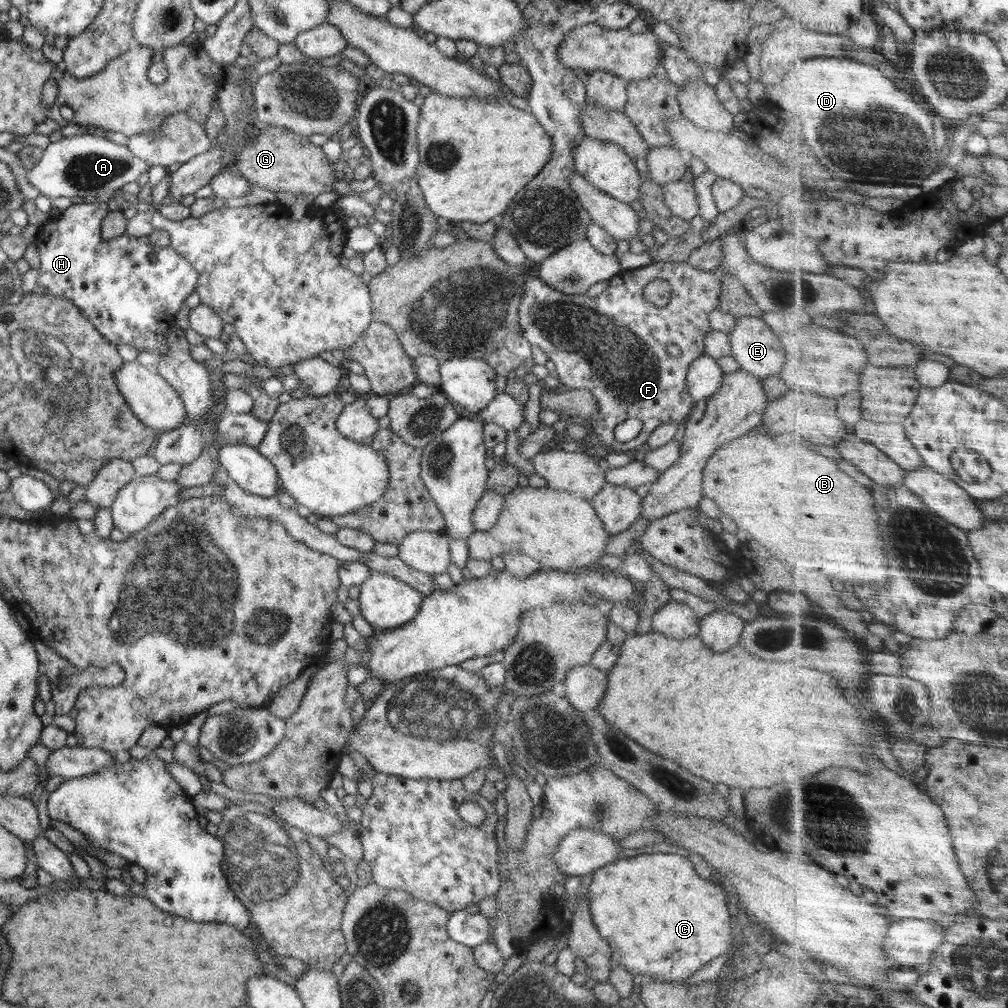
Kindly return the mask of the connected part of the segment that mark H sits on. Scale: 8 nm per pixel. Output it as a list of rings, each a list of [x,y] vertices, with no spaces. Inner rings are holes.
[[[89,199],[84,203],[73,204],[67,210],[64,210],[58,220],[49,218],[45,224],[33,229],[32,237],[34,242],[39,246],[38,252],[41,260],[41,265],[39,267],[40,275],[38,276],[38,283],[35,292],[41,293],[43,291],[42,288],[46,288],[48,294],[64,297],[70,300],[70,302],[73,302],[88,317],[88,320],[90,320],[90,322],[96,327],[96,330],[111,343],[116,345],[128,343],[130,346],[137,348],[138,352],[139,350],[148,348],[152,350],[152,352],[158,352],[155,354],[158,354],[159,360],[162,360],[162,358],[168,358],[169,353],[166,332],[171,326],[171,323],[173,322],[172,319],[176,313],[180,308],[182,308],[182,306],[184,306],[184,299],[188,298],[188,295],[196,290],[198,284],[198,273],[196,272],[196,269],[170,245],[158,248],[149,243],[149,237],[122,236],[102,241],[102,238],[100,237],[102,219],[108,215],[108,212],[110,212],[108,203]]]

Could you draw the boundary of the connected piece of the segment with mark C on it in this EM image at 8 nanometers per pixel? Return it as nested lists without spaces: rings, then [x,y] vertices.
[[[658,852],[621,857],[597,868],[585,896],[589,902],[592,922],[607,940],[615,965],[628,969],[632,974],[657,981],[684,981],[696,970],[706,966],[712,958],[726,954],[730,948],[732,953],[737,950],[740,938],[735,938],[734,946],[730,938],[732,924],[726,906],[729,891],[716,878],[702,879],[688,857]]]

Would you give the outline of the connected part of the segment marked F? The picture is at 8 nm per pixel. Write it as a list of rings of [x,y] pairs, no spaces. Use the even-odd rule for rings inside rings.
[[[686,261],[653,262],[643,267],[621,270],[601,294],[590,297],[586,294],[567,295],[558,292],[531,270],[525,273],[523,297],[518,307],[518,330],[531,345],[541,348],[556,365],[554,373],[558,376],[562,389],[591,390],[597,402],[597,415],[590,422],[585,422],[594,439],[613,452],[638,449],[646,444],[650,433],[657,426],[682,422],[695,405],[691,394],[686,390],[686,375],[692,362],[706,355],[703,340],[705,334],[712,329],[708,315],[719,308],[720,280],[725,274],[729,272],[725,272],[721,265],[704,272]],[[656,279],[666,280],[670,285],[669,303],[662,308],[644,298],[643,288]],[[667,344],[676,344],[680,348],[678,358],[666,353],[664,347]],[[626,418],[641,420],[643,427],[634,440],[618,442],[614,434],[615,426]]]

